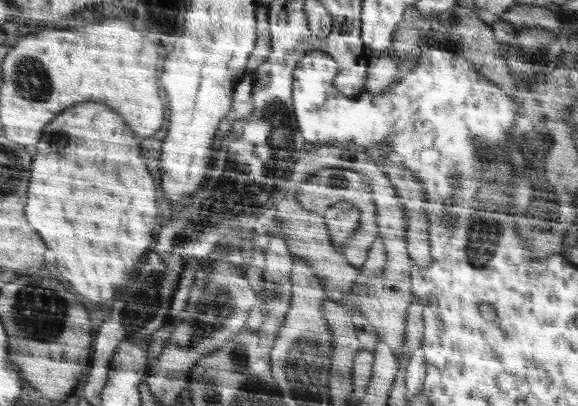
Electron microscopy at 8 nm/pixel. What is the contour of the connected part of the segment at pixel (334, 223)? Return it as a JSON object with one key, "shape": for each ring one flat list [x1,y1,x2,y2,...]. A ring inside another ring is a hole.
{"shape":[[340,201,340,205,334,205,334,207,330,207,326,211,324,221,328,225,328,231,330,231,330,237,332,237,332,245,334,245,336,251,342,249,342,245,350,239,350,235,358,227,358,217,360,217,360,211,354,209,346,201]]}

